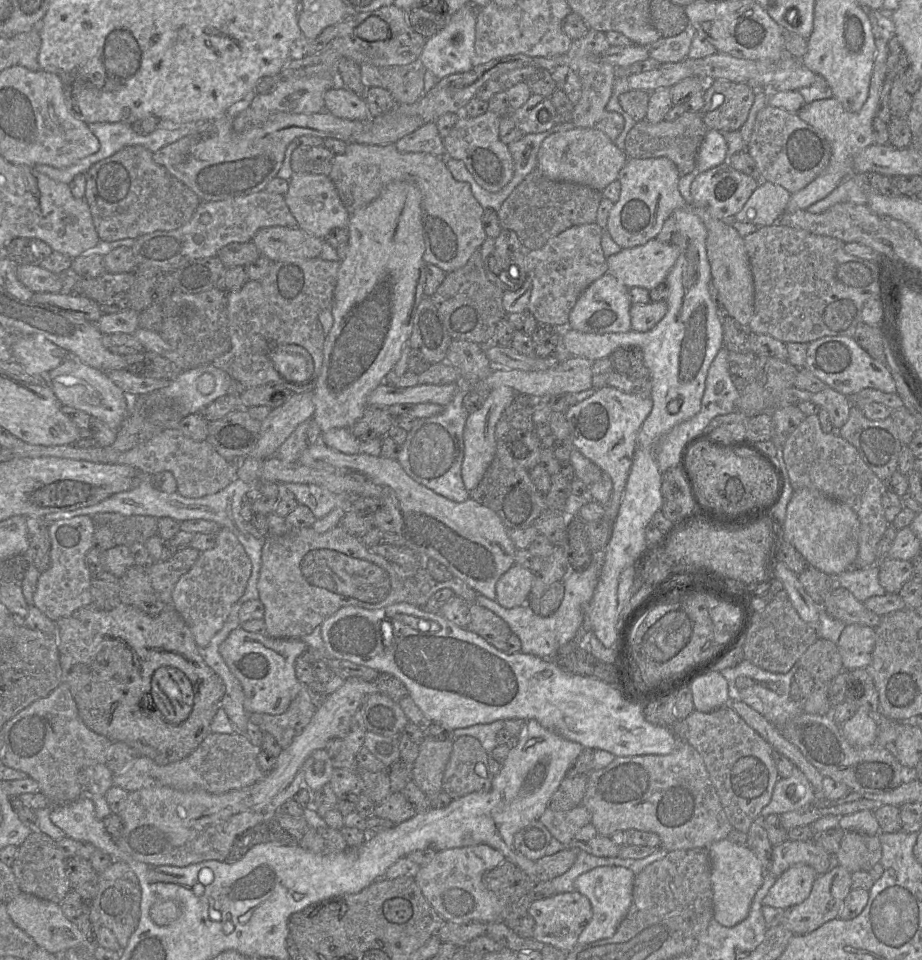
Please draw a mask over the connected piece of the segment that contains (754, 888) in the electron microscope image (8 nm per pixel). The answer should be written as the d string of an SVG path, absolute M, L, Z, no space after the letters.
M723 839L711 843L707 850L711 860L714 919L725 927L735 926L748 916L752 900L763 883L765 870L747 844Z

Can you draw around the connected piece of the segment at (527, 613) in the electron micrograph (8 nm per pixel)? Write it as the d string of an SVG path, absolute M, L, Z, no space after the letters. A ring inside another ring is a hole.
M605 548L594 551L591 564L583 571L570 570L562 580L564 595L558 609L547 617L540 616L532 611L528 604L514 608L504 608L496 600L490 600L484 595L478 595L475 603L485 607L502 618L511 632L521 641L521 652L543 659L555 657L557 651L576 639L581 632L586 618L586 608L591 601L598 583L600 570L604 563Z

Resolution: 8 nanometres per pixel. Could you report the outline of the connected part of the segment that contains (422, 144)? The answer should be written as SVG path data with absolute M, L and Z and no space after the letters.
M436 122L424 124L414 132L399 139L395 143L395 147L401 153L424 152L445 157L443 138L439 134Z

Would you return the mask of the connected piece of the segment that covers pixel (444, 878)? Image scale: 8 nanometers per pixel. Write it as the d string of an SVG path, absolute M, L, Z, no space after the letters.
M485 844L437 851L428 864L420 867L415 879L428 902L446 922L479 921L492 924L504 920L508 905L513 902L505 901L487 889L482 877L486 871L499 866L504 861L505 857L500 851Z

